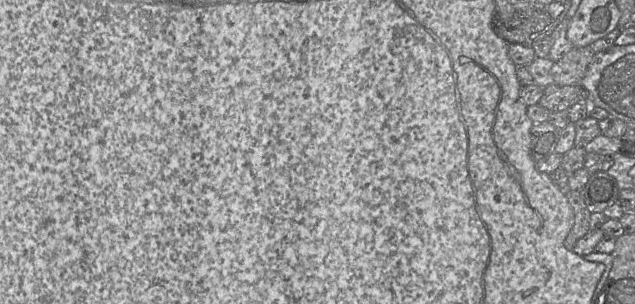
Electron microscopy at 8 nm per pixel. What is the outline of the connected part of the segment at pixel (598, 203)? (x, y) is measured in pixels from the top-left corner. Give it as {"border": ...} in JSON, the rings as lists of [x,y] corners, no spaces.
{"border":[[[603,170],[591,174],[580,192],[591,214],[602,213],[607,207],[619,202],[617,181]]]}

